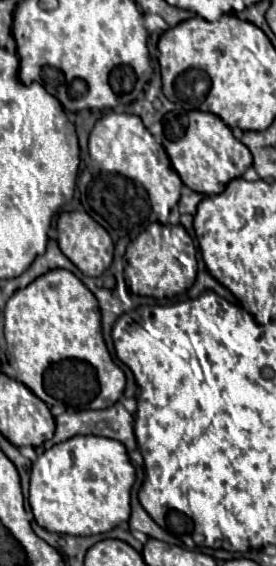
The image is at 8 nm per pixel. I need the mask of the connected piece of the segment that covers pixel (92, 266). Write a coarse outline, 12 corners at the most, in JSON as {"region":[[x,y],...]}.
{"region":[[85,211],[57,217],[63,255],[87,277],[113,261],[109,233]]}

